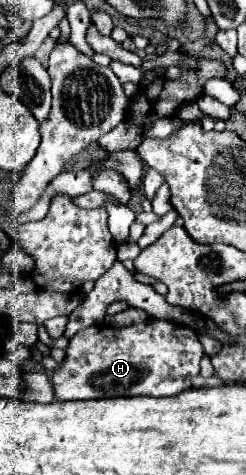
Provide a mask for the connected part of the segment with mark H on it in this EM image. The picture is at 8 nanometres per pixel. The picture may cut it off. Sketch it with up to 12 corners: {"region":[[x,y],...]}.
{"region":[[148,319],[70,339],[62,401],[178,395],[200,373],[194,329]]}

